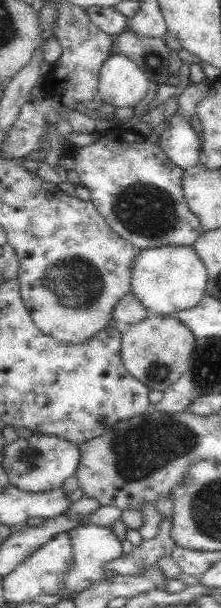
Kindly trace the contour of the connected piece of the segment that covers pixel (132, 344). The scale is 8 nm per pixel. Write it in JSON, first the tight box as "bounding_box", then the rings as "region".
{"bounding_box":[120,315,196,390],"region":[[[150,315],[126,326],[122,333],[120,357],[125,370],[149,389],[166,390],[180,377],[187,375],[189,360],[196,348],[196,337],[175,316]]]}

